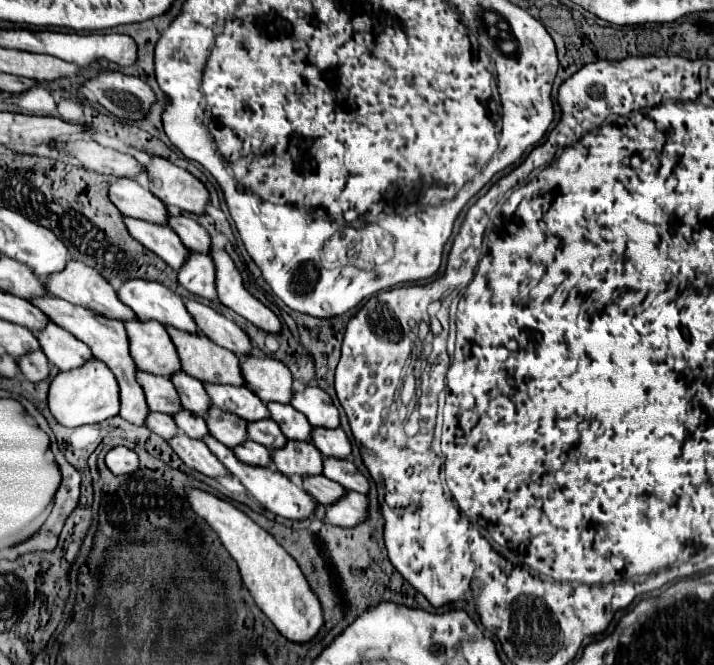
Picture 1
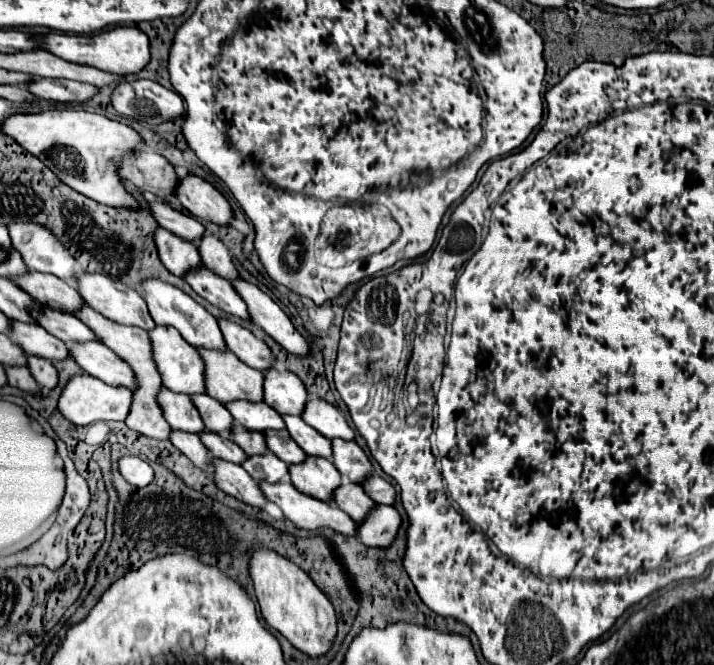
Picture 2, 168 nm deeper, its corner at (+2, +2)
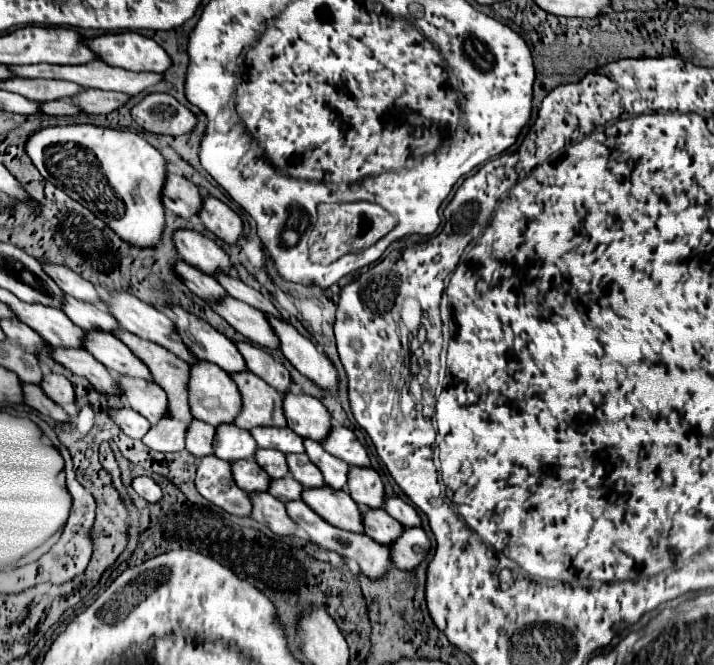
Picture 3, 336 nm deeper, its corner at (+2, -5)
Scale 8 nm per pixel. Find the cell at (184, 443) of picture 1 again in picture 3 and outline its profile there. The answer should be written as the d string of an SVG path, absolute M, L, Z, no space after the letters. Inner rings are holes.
M249 492L251 500L251 518L269 526L275 534L289 534L295 530L293 520L287 516L285 506L267 492Z

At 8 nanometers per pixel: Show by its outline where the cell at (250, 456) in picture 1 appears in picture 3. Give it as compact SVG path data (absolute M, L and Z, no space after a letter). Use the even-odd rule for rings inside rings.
M287 476L287 478L279 478L279 480L271 480L267 492L271 496L279 498L281 502L289 502L289 500L301 498L301 490L303 490L303 486L295 478Z

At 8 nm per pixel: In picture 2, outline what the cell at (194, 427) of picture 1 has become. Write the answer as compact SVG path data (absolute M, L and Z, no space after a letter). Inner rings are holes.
M203 433L201 441L209 447L211 455L215 455L217 459L223 459L223 461L229 461L229 463L239 463L239 465L245 463L245 459L249 459L239 445L235 445L231 439L225 439L221 435Z

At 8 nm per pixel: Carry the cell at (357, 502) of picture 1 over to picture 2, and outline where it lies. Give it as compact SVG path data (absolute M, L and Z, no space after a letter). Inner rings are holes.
M377 505L369 517L359 523L359 539L367 547L391 547L401 527L401 515L395 507Z

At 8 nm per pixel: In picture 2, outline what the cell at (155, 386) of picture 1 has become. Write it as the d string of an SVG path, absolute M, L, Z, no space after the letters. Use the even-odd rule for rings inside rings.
M161 389L159 405L163 407L165 419L169 421L169 425L173 429L185 431L185 433L195 433L195 435L205 433L203 419L201 419L201 415L199 415L199 411L193 405L189 395L181 395L181 393L173 393L169 389Z

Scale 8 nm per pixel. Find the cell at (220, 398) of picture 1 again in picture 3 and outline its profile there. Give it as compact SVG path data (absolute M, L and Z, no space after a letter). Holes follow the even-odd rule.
M257 426L251 430L255 442L259 448L275 448L283 454L289 452L303 452L303 438L293 434L289 428L277 428L277 426Z

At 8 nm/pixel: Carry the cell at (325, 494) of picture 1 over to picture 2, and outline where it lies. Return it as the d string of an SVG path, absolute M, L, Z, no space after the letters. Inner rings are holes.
M355 483L341 485L333 493L333 501L351 519L357 519L357 523L361 519L365 519L365 515L369 515L369 507L373 507L373 499L369 499L369 495L365 495L365 491L361 487L357 487Z

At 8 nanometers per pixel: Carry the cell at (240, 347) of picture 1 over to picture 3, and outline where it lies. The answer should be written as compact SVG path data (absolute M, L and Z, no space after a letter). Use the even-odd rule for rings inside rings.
M245 340L235 342L235 346L241 352L241 356L245 358L247 370L257 374L261 380L265 380L277 392L281 392L281 394L289 392L291 376L289 376L289 370L279 360L275 360L267 350L259 348L251 342L245 342Z

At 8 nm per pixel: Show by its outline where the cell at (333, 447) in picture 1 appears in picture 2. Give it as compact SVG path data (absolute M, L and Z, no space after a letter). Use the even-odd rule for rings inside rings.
M333 439L333 465L357 485L361 485L373 469L365 451L355 441L343 439Z

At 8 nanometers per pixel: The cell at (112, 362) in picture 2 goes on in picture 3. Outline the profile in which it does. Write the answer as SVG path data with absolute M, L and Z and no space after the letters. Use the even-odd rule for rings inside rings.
M117 374L117 386L121 390L123 400L143 414L151 424L157 424L157 418L165 414L165 392L143 378L129 378L125 374Z

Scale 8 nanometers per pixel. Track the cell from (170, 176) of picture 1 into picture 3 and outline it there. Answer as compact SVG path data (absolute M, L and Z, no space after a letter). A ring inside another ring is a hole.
M203 196L199 218L203 226L223 242L233 244L241 236L241 230L243 230L241 218L227 204L223 204L213 196Z

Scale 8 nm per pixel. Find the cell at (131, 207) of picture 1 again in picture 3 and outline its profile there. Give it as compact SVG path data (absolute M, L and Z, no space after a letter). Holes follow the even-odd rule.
M187 228L177 230L173 234L173 244L185 262L191 262L191 266L203 270L205 274L217 274L219 270L235 274L229 256L201 232Z

